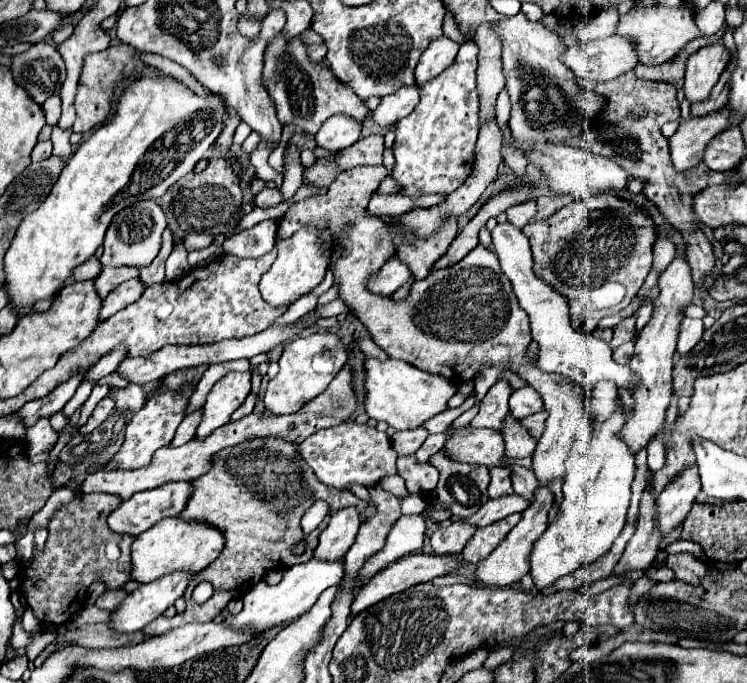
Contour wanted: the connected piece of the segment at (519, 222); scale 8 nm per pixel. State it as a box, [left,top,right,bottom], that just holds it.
[506,200,536,228]

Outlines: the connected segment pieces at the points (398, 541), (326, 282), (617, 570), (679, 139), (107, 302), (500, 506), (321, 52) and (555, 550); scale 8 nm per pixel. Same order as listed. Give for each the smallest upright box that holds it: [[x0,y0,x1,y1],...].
[[362,516,426,582],[310,267,334,304],[614,490,658,576],[668,108,726,172],[98,278,144,320],[466,494,528,528],[306,44,326,64],[528,381,634,590]]

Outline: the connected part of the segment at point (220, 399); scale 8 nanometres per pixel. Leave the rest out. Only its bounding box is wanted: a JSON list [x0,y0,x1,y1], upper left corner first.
[196,372,250,440]

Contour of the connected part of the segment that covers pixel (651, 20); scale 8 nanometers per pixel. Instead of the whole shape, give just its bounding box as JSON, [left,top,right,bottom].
[616,6,702,66]

